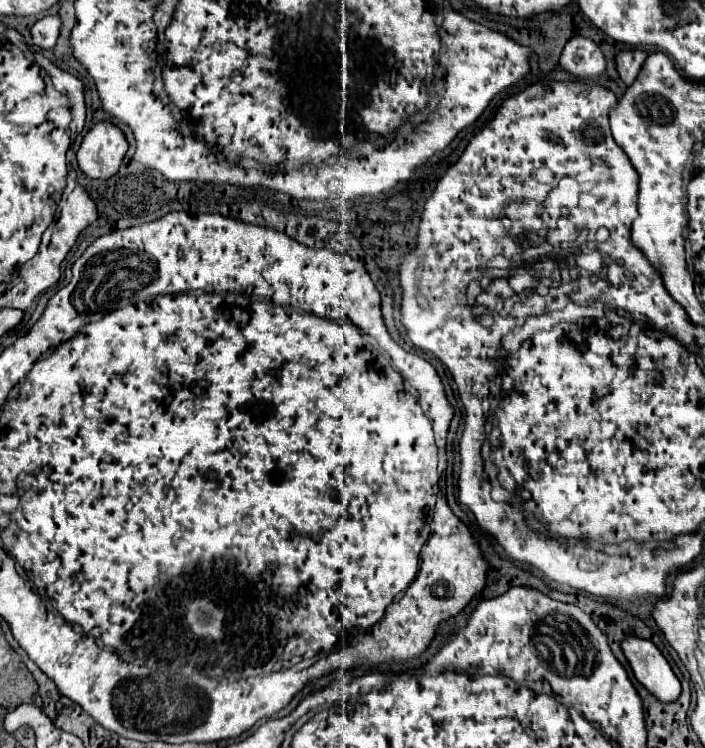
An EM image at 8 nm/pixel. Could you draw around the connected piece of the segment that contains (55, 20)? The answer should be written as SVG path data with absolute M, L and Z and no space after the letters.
M49 15L49 17L43 17L39 19L33 27L31 27L31 41L41 47L41 49L51 49L57 41L57 35L59 35L59 27L61 27L61 21L57 15Z

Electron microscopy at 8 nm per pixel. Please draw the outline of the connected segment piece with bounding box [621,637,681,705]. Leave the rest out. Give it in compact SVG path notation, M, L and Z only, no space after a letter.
M629 637L621 643L635 679L655 695L663 705L673 703L681 695L681 683L671 671L663 653L647 639Z

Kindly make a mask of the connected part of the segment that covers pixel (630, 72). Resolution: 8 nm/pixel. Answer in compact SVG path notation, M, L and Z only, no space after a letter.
M633 49L633 51L621 51L617 55L617 71L619 71L619 77L623 79L625 85L633 85L643 63L647 59L647 53L643 49Z

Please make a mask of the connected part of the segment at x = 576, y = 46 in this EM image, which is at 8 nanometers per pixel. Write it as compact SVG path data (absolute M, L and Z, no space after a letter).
M581 35L573 37L561 55L561 67L579 79L597 79L605 73L605 65L601 49Z

